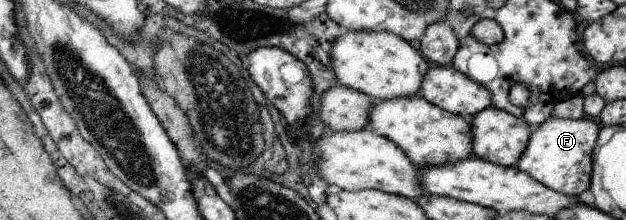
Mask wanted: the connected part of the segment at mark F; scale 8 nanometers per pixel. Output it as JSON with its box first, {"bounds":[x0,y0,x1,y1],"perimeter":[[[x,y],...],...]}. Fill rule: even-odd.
{"bounds":[516,116,599,196],"perimeter":[[[552,116],[533,129],[529,144],[516,167],[551,190],[567,196],[580,196],[591,182],[593,149],[599,131],[597,124],[587,116],[577,120]]]}

